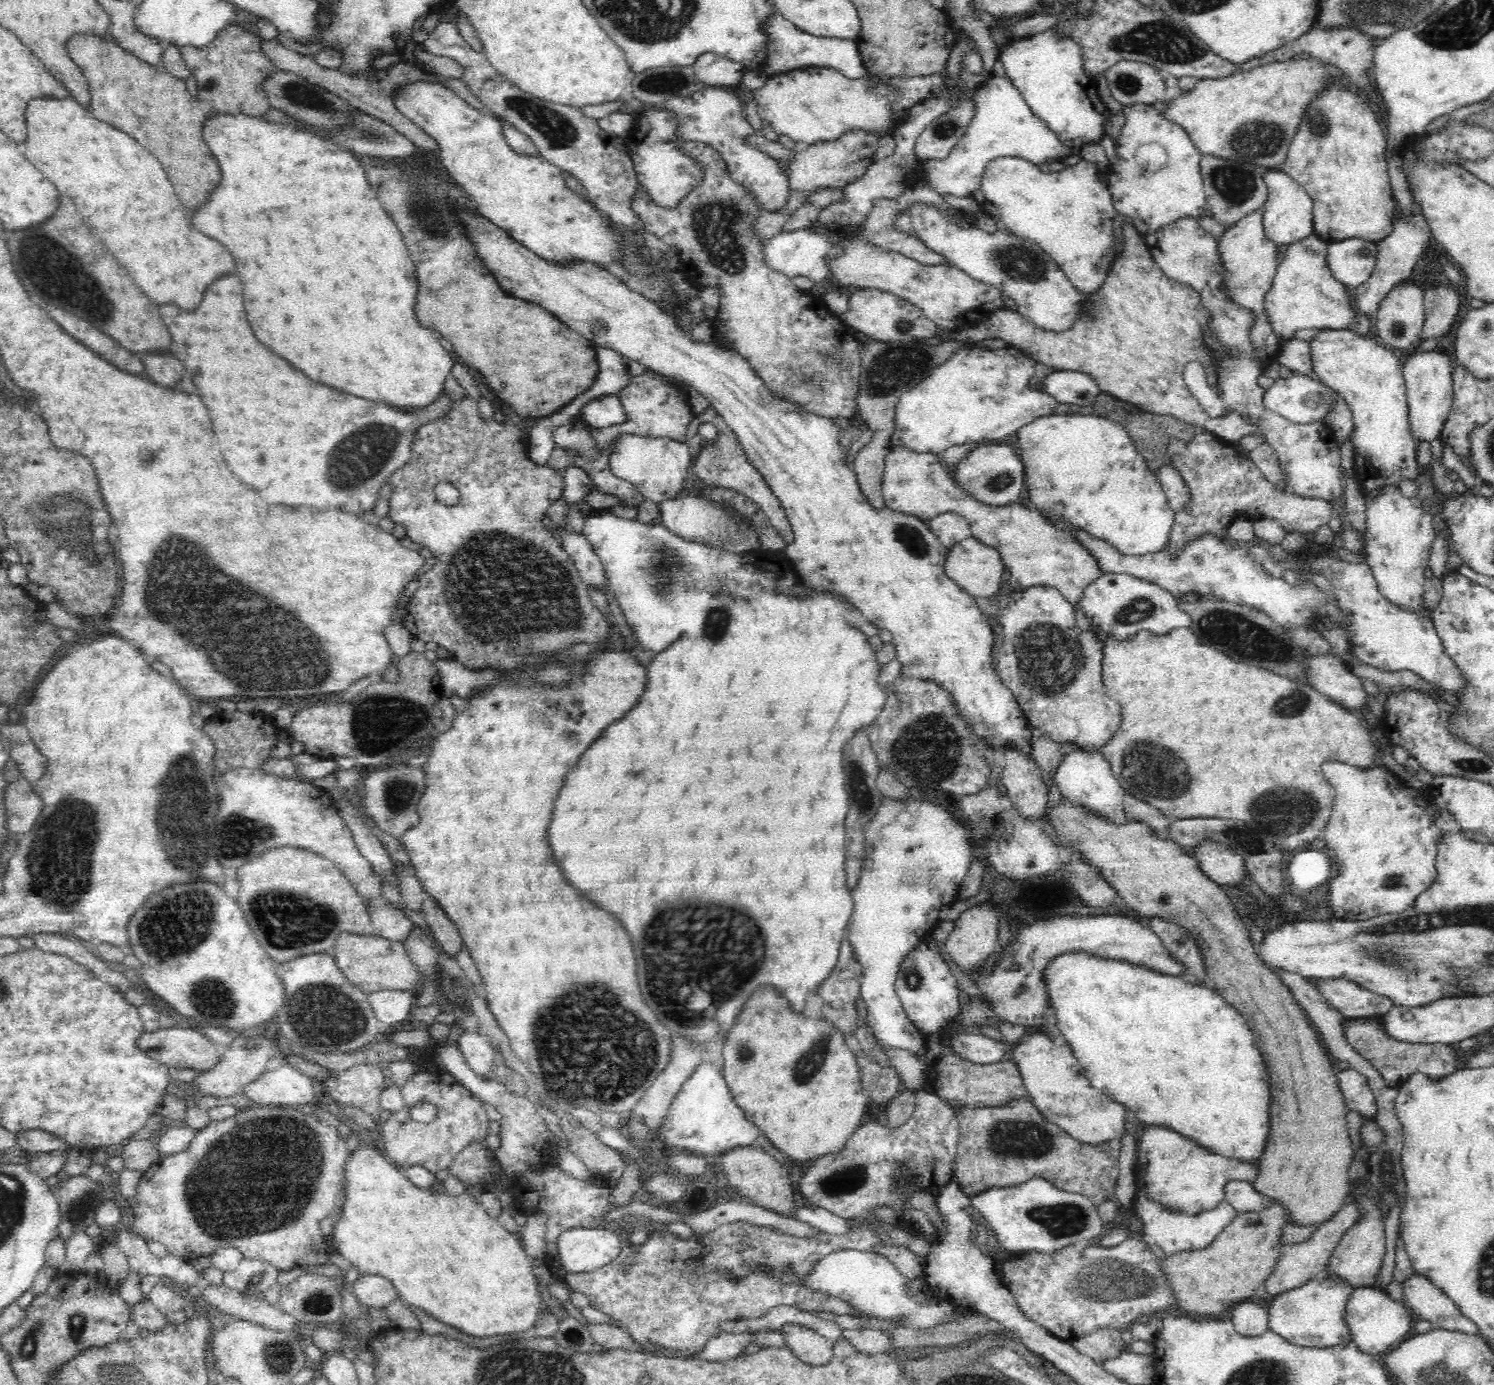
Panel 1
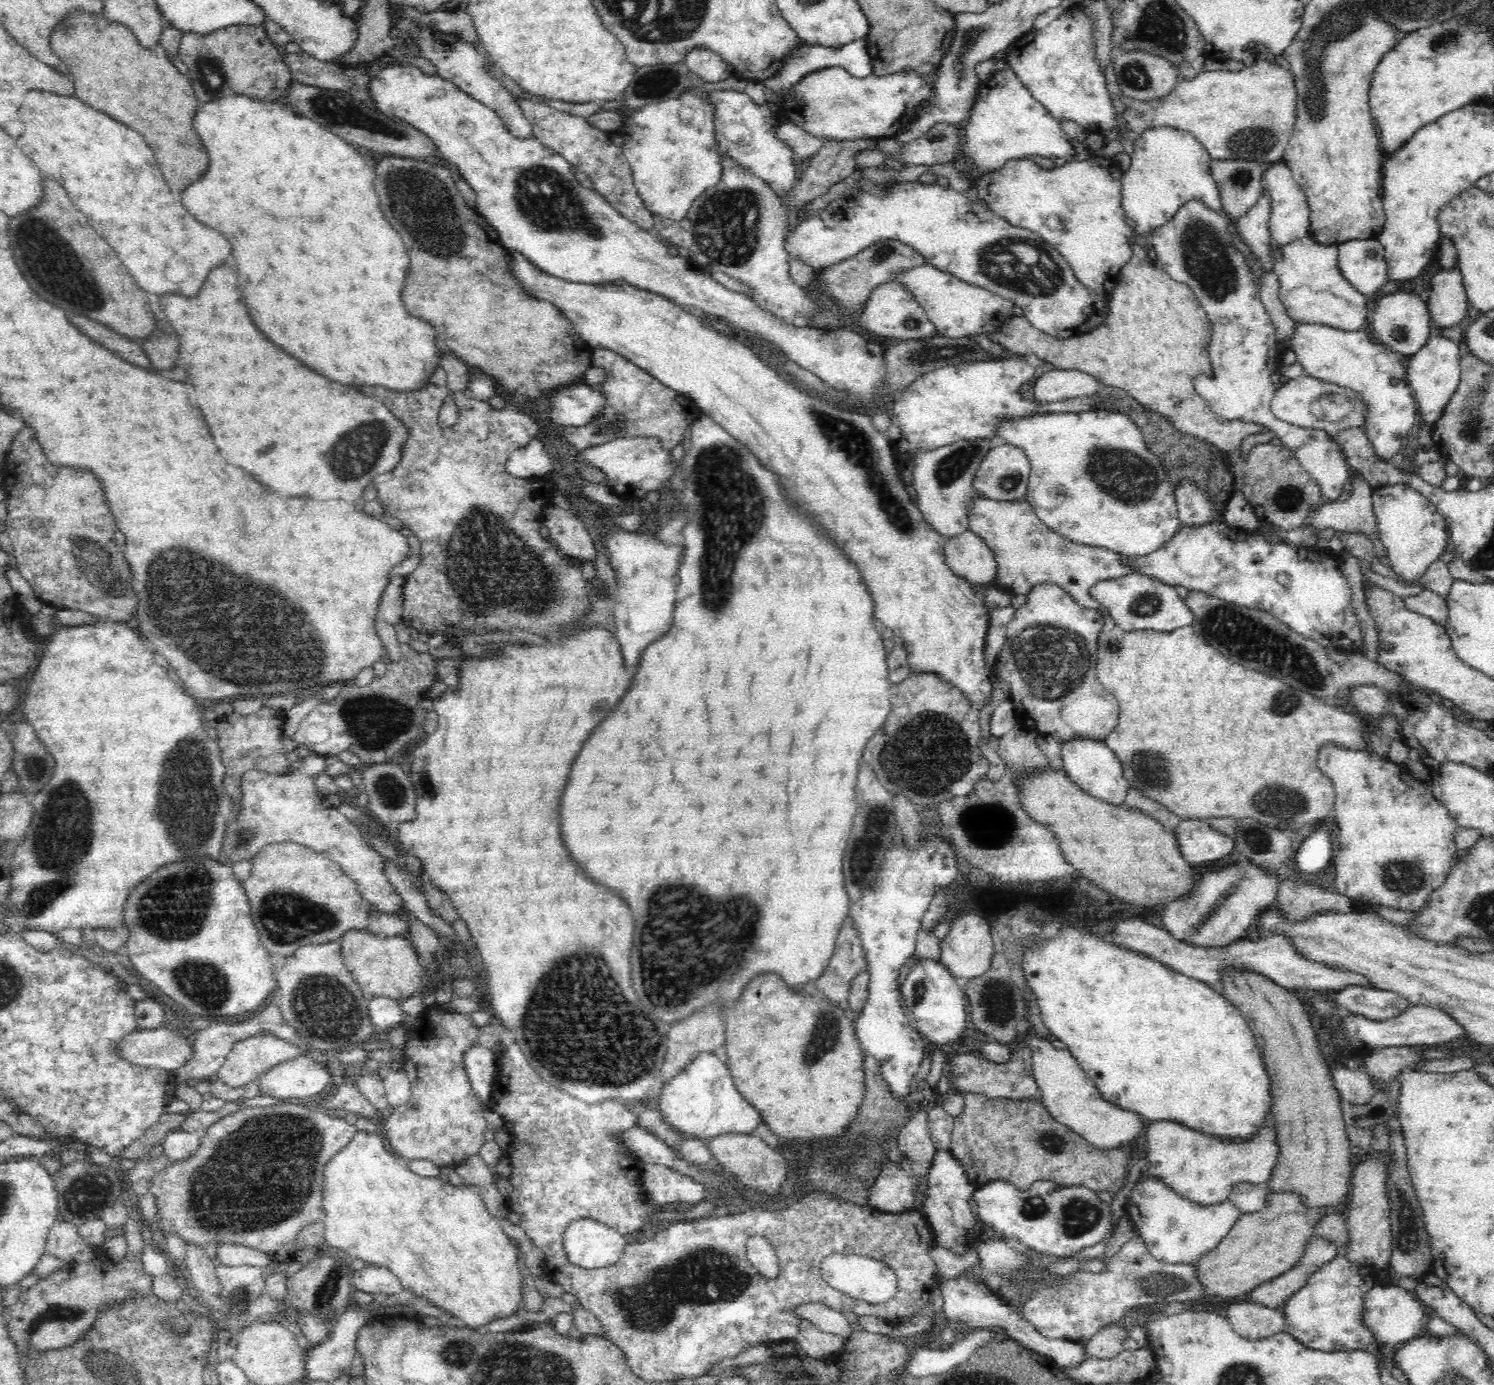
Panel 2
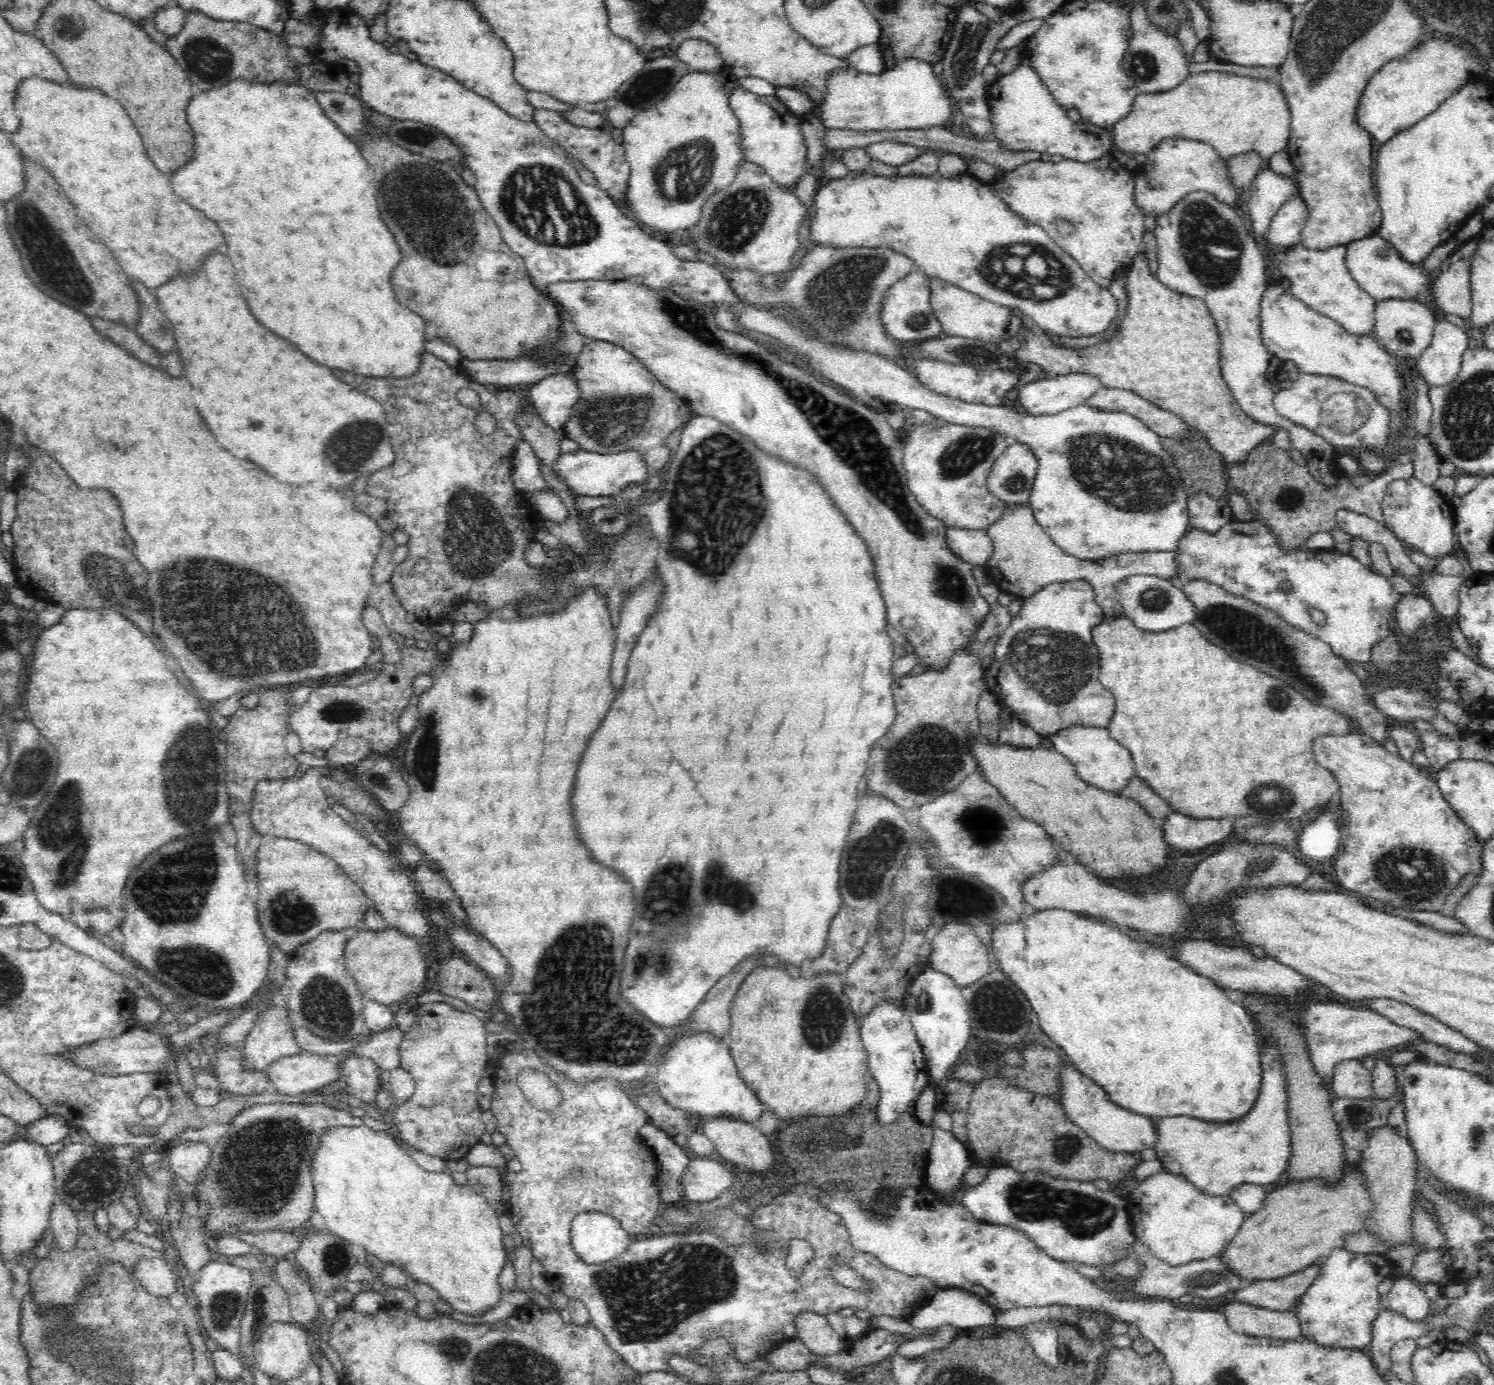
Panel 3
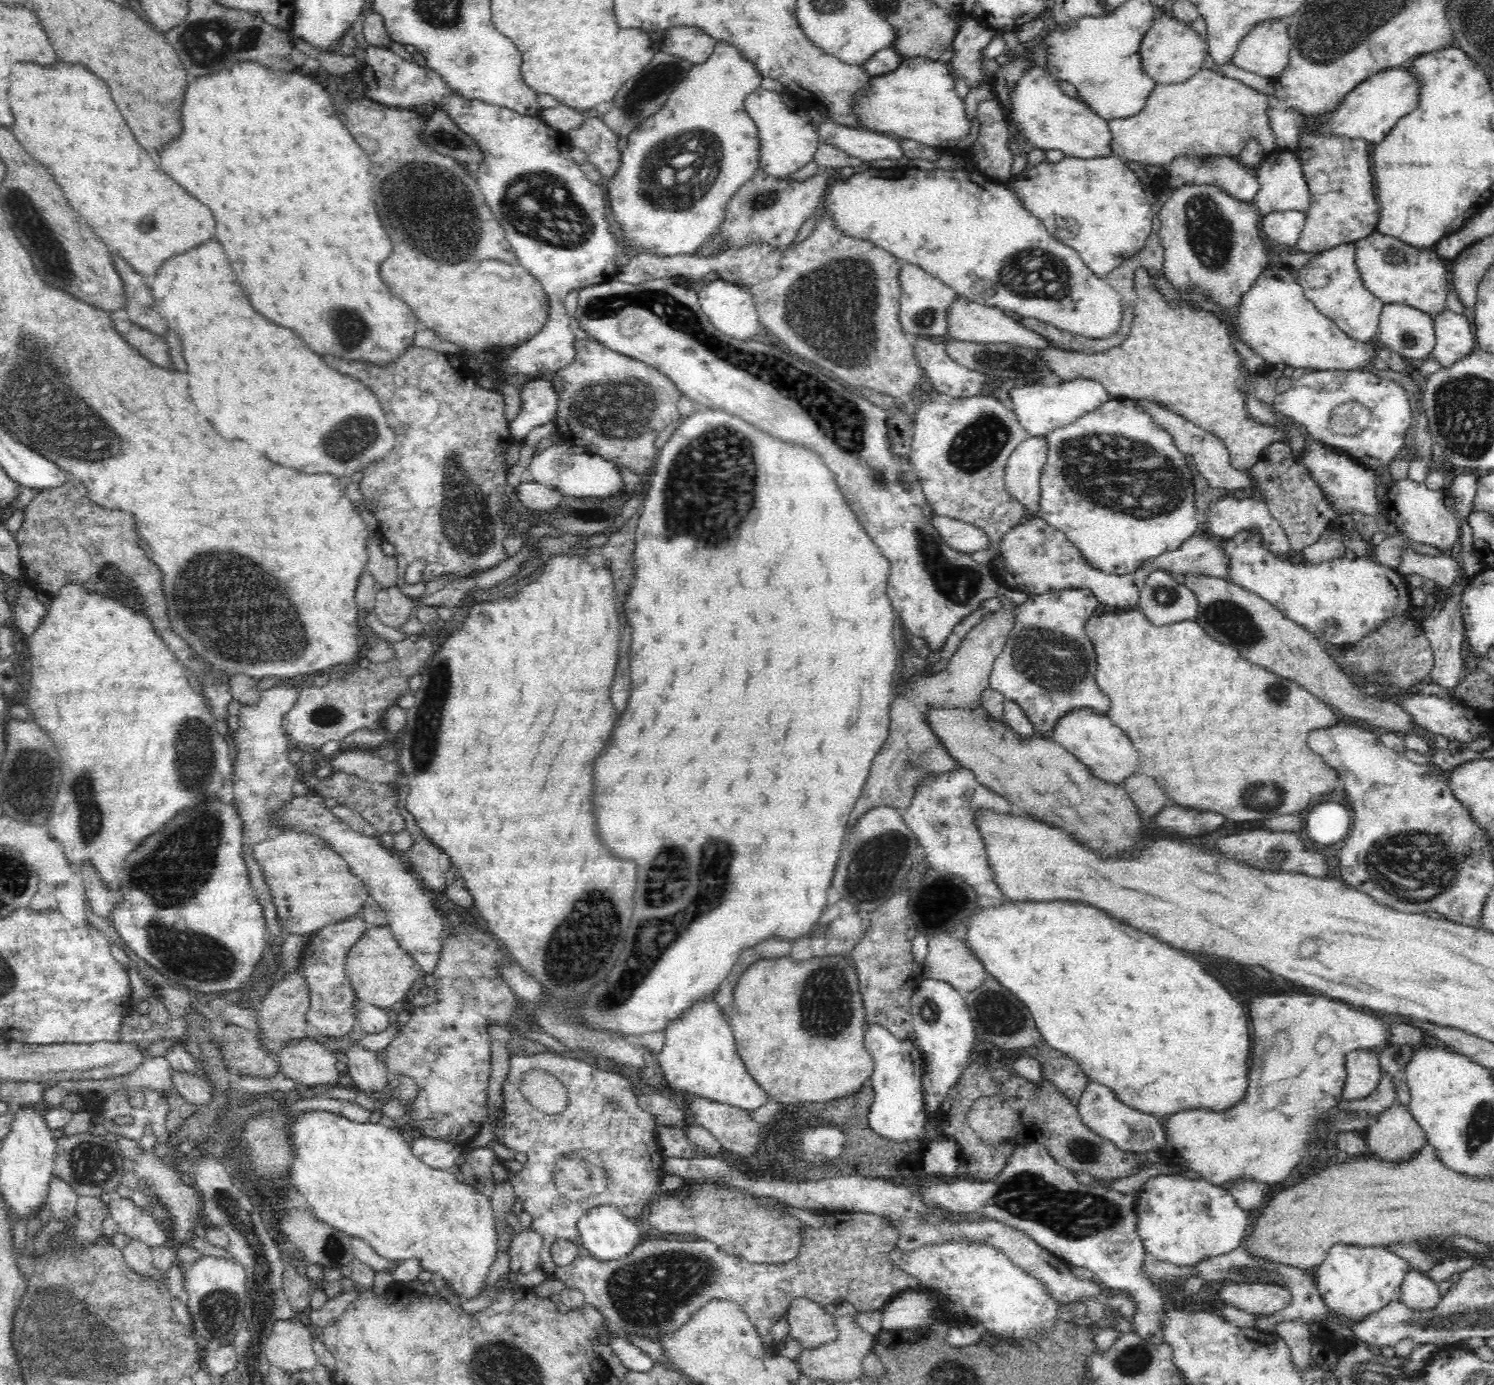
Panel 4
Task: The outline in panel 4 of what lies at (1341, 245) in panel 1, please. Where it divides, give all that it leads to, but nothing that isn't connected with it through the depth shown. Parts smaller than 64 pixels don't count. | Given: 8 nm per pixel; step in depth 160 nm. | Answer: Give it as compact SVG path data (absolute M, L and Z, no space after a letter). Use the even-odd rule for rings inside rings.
M1375 232L1355 243L1355 262L1368 291L1385 304L1406 304L1434 316L1446 309L1450 272L1435 248L1415 248L1403 240Z

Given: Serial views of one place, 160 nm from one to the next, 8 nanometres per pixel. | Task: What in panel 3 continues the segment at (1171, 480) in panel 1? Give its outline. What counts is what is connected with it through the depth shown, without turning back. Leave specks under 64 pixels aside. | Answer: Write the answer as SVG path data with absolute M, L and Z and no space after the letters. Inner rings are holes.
M1196 492L1190 496L1188 503L1189 526L1192 529L1202 530L1208 533L1218 532L1222 525L1234 523L1232 509L1227 497L1214 499L1207 493Z

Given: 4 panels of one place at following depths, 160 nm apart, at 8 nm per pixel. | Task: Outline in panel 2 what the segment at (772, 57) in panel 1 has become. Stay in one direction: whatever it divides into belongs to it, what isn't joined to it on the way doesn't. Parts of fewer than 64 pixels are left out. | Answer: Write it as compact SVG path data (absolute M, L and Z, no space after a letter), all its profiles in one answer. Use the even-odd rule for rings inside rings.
M866 39L856 40L838 47L803 43L800 44L800 48L796 48L794 52L790 52L788 58L786 58L786 62L784 62L784 66L774 76L768 78L768 80L764 80L763 83L768 90L772 90L774 94L782 97L781 102L783 102L783 97L788 96L794 90L794 86L809 72L814 72L822 68L842 67L852 74L852 76L864 78L873 73L873 65L872 57L870 57L868 47L866 46Z

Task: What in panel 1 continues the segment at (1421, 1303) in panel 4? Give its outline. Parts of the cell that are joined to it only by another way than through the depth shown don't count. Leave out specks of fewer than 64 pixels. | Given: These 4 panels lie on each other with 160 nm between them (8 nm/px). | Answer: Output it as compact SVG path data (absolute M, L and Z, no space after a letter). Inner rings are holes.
M1372 1286L1355 1289L1350 1294L1345 1313L1346 1326L1350 1329L1352 1341L1358 1345L1360 1351L1369 1355L1386 1352L1388 1346L1402 1343L1409 1335L1412 1335L1410 1328L1412 1313L1406 1308L1403 1300L1390 1299L1390 1295L1384 1288Z

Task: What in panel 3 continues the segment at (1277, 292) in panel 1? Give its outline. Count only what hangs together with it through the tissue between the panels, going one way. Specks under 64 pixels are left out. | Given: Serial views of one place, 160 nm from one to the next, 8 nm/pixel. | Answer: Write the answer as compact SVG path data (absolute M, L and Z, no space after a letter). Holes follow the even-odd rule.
M1299 243L1287 250L1283 262L1274 266L1291 296L1318 314L1336 321L1350 334L1364 336L1374 328L1377 301L1368 292L1362 291L1358 282L1354 281L1345 262L1346 254L1346 245L1320 251L1305 248Z

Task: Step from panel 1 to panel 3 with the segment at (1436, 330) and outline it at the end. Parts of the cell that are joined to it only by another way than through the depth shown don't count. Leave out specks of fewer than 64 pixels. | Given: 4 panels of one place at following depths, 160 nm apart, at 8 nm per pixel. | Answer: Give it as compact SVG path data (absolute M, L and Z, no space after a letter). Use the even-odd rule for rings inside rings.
M1467 239L1440 266L1441 276L1432 284L1432 296L1436 297L1444 316L1456 314L1470 319L1472 310L1470 265L1478 249L1478 240Z

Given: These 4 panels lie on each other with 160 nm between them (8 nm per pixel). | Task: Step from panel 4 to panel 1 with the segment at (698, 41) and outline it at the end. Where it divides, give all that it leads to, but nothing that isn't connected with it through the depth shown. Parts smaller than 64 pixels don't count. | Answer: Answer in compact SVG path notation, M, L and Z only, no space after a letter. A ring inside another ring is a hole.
M704 53L694 61L696 78L710 86L738 84L746 71L743 64L728 60L714 53Z

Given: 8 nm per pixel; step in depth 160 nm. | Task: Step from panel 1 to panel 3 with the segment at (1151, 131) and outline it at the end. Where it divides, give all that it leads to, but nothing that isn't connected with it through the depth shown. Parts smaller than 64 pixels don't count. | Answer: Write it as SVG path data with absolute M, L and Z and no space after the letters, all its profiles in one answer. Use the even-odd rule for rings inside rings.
M1172 136L1162 140L1150 154L1147 161L1133 174L1136 205L1145 216L1160 218L1182 198L1196 191L1206 191L1224 204L1238 203L1238 187L1232 183L1226 161L1208 143L1188 140L1182 136Z

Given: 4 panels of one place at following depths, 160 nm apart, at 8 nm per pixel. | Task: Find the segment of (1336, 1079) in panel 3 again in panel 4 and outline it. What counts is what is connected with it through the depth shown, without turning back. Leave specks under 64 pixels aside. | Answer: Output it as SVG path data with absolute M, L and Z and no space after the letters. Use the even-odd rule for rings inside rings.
M1358 1049L1346 1055L1346 1084L1342 1100L1358 1101L1376 1090L1383 1074L1378 1053L1379 1050Z

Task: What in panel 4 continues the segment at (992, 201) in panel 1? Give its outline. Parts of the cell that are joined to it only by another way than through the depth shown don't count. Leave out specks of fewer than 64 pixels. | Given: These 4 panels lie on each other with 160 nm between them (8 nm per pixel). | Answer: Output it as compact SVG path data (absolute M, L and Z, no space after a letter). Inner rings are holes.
M1065 156L1057 163L1044 160L1012 176L1009 186L1053 236L1058 228L1056 220L1077 222L1080 231L1074 238L1064 239L1063 244L1078 250L1086 266L1102 279L1122 262L1136 256L1152 233L1154 214L1146 199L1146 190L1136 172L1120 156L1089 159Z

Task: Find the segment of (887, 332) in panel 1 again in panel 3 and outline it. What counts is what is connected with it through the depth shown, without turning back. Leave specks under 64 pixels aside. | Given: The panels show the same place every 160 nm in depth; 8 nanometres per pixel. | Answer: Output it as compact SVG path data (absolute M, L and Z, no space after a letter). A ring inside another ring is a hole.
M922 269L910 271L906 278L894 284L882 298L880 312L880 320L884 323L889 336L901 343L924 341L941 336L943 328L938 317L932 312L930 296L932 296L931 278Z

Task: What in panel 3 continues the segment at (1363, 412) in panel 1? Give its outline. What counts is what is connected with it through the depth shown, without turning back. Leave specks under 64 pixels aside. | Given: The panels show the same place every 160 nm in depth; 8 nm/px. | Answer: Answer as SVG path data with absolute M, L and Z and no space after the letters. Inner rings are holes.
M1277 279L1274 284L1267 286L1260 303L1259 317L1261 320L1262 342L1274 357L1278 357L1282 362L1292 361L1298 366L1300 373L1335 376L1346 382L1370 389L1378 397L1378 401L1390 411L1390 431L1394 433L1399 426L1402 426L1402 421L1405 418L1403 410L1406 405L1404 402L1400 402L1400 398L1402 398L1402 389L1406 387L1406 382L1396 370L1398 362L1395 356L1386 352L1378 341L1368 335L1356 336L1350 334L1336 321L1318 314L1308 305L1291 296L1282 284L1282 279Z

